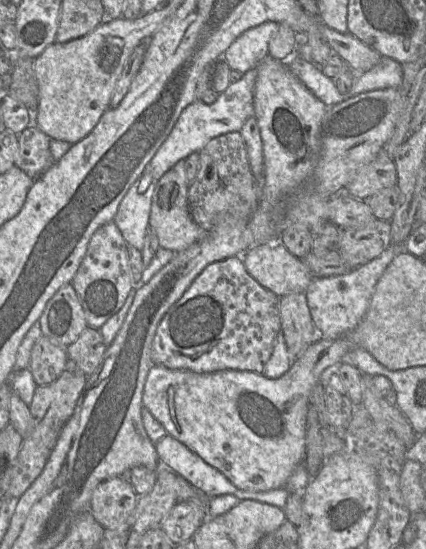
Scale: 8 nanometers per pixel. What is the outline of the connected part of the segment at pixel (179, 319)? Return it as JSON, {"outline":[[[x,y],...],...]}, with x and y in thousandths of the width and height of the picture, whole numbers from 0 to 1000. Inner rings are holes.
{"outline":[[[570,464],[500,477],[479,488],[380,579],[357,627],[357,658],[362,665],[397,672],[472,681],[519,674],[615,679],[660,603],[655,548],[650,537],[613,521],[585,499],[570,479]]]}

